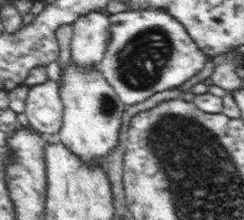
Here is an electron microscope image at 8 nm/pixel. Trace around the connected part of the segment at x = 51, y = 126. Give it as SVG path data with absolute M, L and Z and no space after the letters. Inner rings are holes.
M48 79L29 88L25 114L34 131L45 136L59 132L63 121L64 103L60 99L59 82Z

